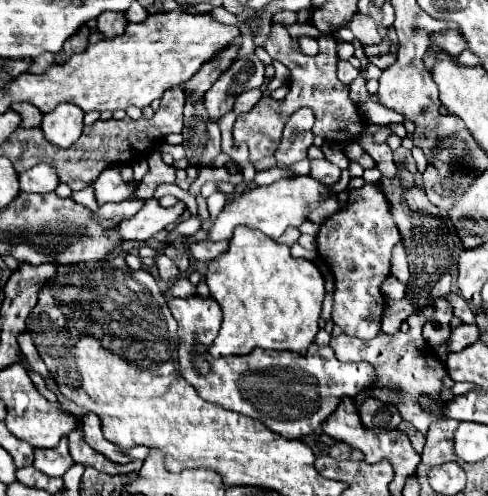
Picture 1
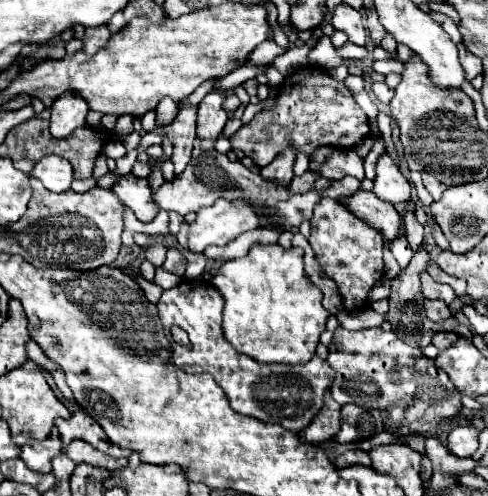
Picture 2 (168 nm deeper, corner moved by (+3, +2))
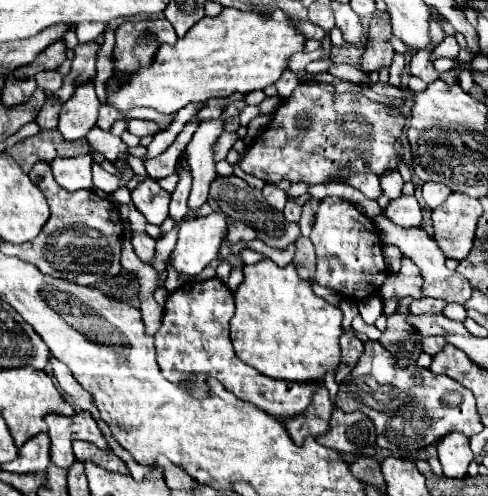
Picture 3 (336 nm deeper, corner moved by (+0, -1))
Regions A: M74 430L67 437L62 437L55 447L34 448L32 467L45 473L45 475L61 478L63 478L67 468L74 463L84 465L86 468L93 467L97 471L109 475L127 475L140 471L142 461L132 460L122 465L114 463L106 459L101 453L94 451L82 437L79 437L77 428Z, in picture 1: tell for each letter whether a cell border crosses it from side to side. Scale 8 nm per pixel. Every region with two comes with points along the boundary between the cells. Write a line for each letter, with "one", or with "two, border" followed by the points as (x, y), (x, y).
A: two, border (67, 437), (68, 453), (74, 462)

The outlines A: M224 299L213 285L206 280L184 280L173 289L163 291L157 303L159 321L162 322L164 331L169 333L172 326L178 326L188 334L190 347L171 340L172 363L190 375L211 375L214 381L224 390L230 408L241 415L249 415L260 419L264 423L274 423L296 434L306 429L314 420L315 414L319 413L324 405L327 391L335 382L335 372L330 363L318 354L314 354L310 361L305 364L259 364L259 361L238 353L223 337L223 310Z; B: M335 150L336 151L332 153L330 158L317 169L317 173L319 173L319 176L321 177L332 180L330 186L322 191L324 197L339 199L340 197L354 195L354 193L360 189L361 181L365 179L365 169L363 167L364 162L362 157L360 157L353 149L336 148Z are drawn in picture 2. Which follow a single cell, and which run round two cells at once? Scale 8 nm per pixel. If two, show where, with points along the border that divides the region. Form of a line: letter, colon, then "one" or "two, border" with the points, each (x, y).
A: one
B: two, border (332, 180), (337, 180), (346, 174), (350, 174), (360, 181)

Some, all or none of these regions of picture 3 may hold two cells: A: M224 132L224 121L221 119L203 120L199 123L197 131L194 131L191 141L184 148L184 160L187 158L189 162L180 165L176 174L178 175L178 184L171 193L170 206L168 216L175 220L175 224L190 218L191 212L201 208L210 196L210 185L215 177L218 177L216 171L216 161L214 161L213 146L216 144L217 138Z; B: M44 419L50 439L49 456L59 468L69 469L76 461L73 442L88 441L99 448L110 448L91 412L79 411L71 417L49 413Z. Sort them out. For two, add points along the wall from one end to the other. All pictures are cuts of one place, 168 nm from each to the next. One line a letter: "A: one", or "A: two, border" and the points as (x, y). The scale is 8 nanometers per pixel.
A: two, border (184, 165), (191, 176), (191, 186), (187, 196), (187, 206), (190, 212)
B: one

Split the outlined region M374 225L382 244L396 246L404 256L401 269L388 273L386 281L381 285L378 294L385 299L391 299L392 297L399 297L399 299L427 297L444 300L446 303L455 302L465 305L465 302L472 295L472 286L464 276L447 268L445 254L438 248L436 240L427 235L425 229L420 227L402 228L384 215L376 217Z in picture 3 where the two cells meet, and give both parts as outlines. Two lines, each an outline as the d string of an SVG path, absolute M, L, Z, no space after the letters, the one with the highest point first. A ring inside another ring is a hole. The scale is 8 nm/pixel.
M384 215L376 217L374 225L383 245L396 246L404 257L413 260L415 265L418 266L419 273L423 277L421 289L423 297L444 300L446 303L455 302L465 305L465 302L472 295L472 286L470 286L464 276L447 268L445 254L438 248L436 240L427 235L425 229L420 227L402 228Z
M403 257L401 269L389 272L386 281L381 285L378 294L391 299L392 297L411 297L412 299L424 298L421 292L423 277L419 273L418 266L413 260Z

